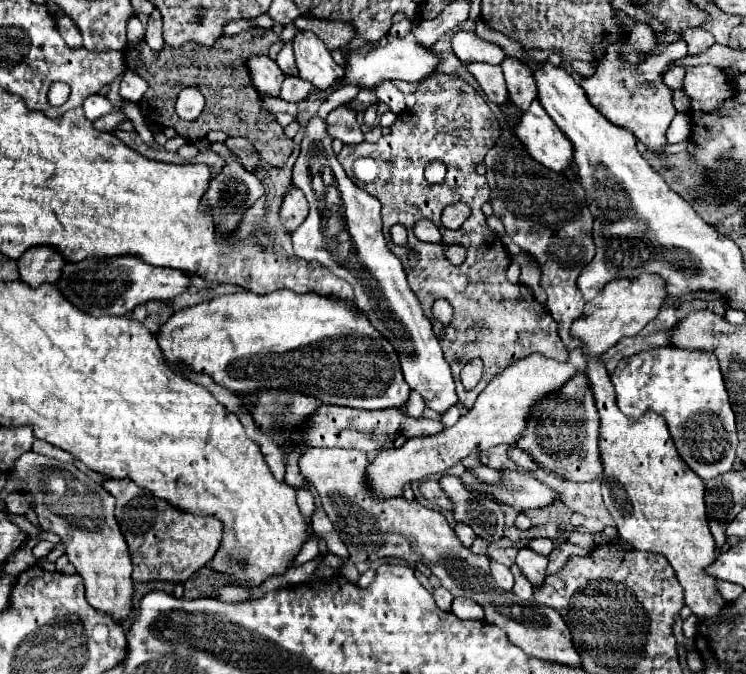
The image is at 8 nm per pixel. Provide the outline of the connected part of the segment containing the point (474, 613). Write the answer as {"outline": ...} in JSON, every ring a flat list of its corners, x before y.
{"outline":[[455,598,451,612,461,620,483,620,483,608,471,598]]}

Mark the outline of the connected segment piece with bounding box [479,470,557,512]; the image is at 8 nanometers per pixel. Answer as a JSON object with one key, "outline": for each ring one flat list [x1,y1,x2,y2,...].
{"outline":[[503,470,503,486,479,486,485,492,493,492,493,496,505,504,515,506,519,512,537,510,555,502,555,492,541,484,533,474]]}

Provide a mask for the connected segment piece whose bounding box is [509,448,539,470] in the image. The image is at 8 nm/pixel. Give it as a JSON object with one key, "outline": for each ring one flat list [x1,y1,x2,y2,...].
{"outline":[[513,448,513,450,509,452,509,456,511,456,511,460,513,460,517,466,521,466,521,468,525,468,525,470,537,470,537,468,539,468,539,464,537,464,529,454,521,452,519,448]]}

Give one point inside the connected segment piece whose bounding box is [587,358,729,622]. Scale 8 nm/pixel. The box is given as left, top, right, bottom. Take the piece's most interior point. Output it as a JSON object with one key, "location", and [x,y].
{"location":[657,503]}

